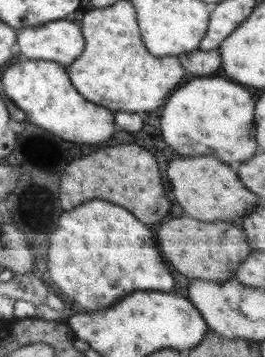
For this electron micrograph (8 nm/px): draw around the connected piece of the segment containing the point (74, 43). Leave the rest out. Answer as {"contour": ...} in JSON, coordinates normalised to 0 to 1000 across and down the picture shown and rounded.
{"contour":[[[272,53],[204,56],[181,67],[83,81],[68,143],[106,168],[185,168],[264,188],[321,137],[302,67]]]}

